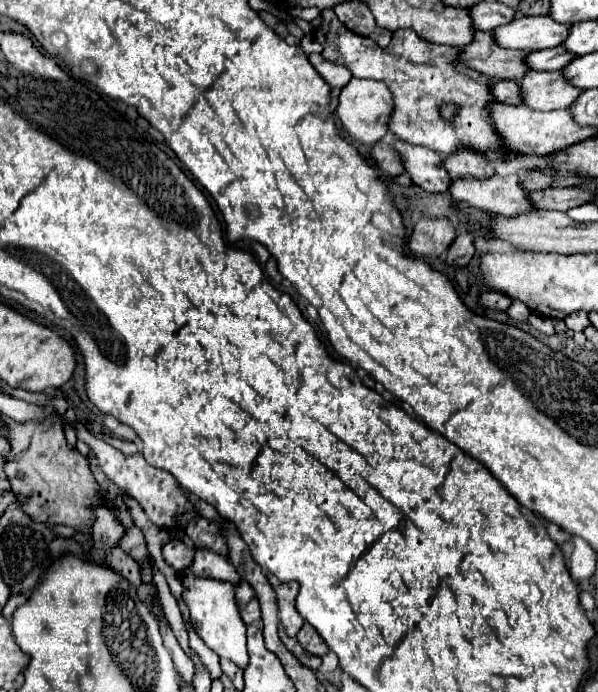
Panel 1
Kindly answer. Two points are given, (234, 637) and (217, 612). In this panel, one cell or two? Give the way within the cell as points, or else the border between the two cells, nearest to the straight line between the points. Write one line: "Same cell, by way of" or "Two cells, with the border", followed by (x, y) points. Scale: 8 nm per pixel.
Same cell, by way of (230, 625)

